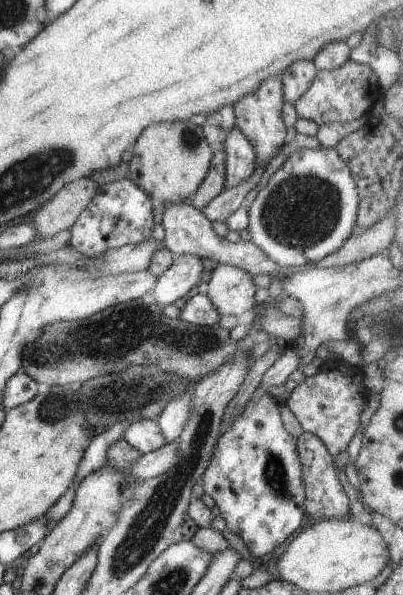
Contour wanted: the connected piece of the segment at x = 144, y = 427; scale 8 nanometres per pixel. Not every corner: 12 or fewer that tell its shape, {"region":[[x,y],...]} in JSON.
{"region":[[155,418],[131,422],[123,440],[142,454],[166,443]]}

